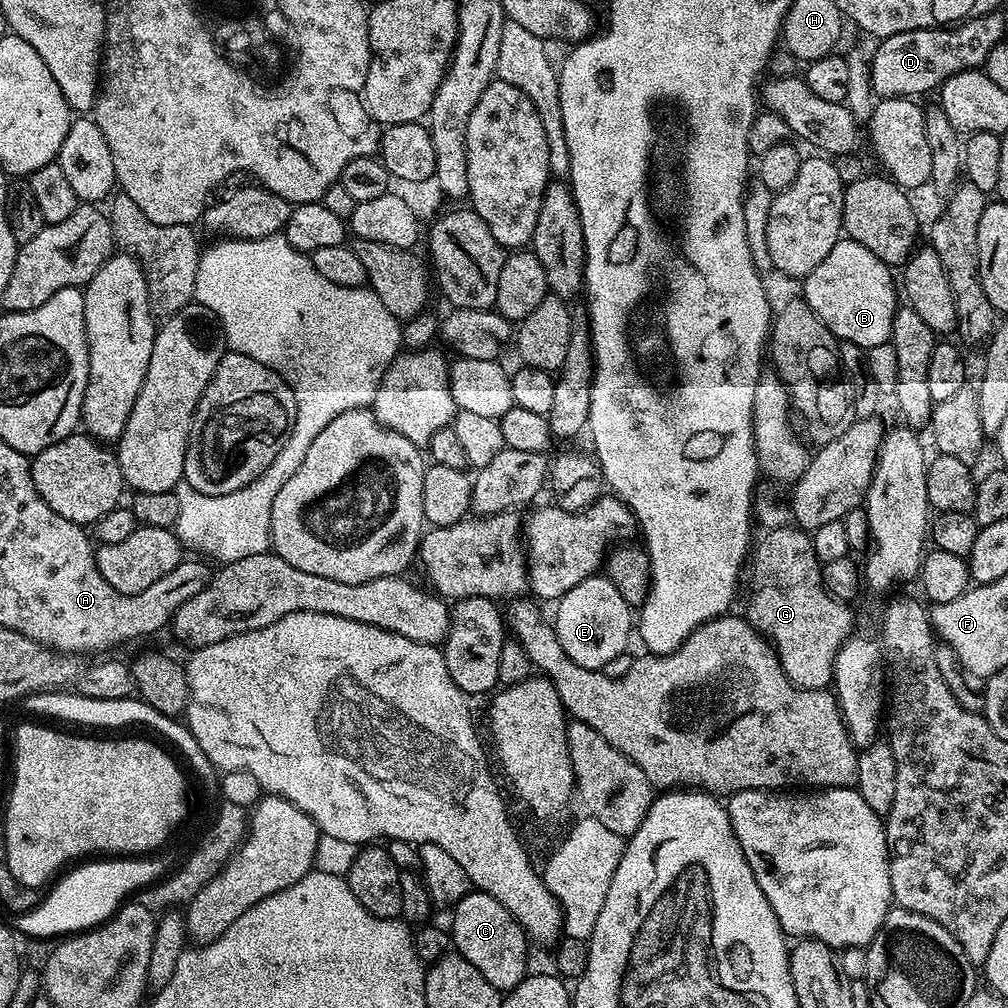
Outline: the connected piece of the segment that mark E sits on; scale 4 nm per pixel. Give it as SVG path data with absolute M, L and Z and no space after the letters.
M597 574L586 577L578 582L578 586L561 596L555 608L556 637L562 650L566 650L568 657L578 662L578 666L602 670L606 662L629 651L628 639L631 636L633 639L634 636L634 612L626 598L622 598L622 594L614 590L607 576Z

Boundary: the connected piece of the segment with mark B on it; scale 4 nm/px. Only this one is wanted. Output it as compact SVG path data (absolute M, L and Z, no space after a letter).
M841 238L826 254L826 258L822 258L818 266L814 266L812 273L803 277L802 299L808 303L810 310L814 310L814 314L818 314L822 323L835 334L837 341L854 342L865 350L870 346L882 346L892 339L892 323L898 307L898 301L896 301L896 296L898 300L898 284L897 281L896 284L892 281L892 272L893 269L884 264L882 258L870 254L866 246Z

